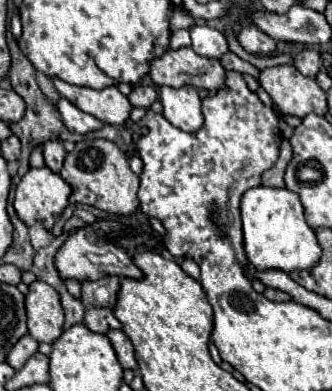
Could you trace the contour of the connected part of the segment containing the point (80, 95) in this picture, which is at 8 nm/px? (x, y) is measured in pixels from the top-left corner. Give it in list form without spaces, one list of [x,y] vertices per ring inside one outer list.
[[[54,78],[54,86],[62,98],[70,100],[80,110],[96,116],[104,124],[122,126],[130,118],[132,104],[116,86],[108,86],[104,90],[92,90],[68,84],[60,78]]]

